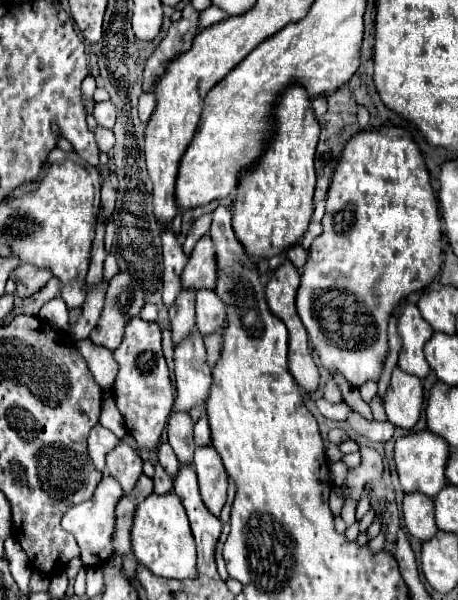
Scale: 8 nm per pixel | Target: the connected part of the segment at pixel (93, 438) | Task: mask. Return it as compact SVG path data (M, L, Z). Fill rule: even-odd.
M97 424L91 432L89 432L89 456L93 460L93 464L99 470L105 470L105 456L109 450L113 450L117 446L117 438L111 430L103 428L101 424Z

